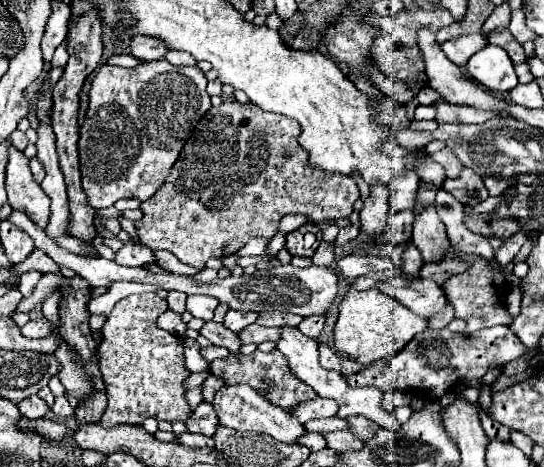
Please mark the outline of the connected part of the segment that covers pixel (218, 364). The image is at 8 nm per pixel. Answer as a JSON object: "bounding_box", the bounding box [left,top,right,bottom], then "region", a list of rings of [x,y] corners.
{"bounding_box":[210,349,316,411],"region":[[[278,349],[270,351],[270,353],[262,353],[262,351],[254,351],[252,355],[236,355],[230,353],[230,357],[222,357],[218,361],[210,363],[210,373],[216,377],[226,379],[226,385],[236,385],[236,383],[246,383],[252,389],[256,389],[264,399],[268,399],[272,405],[278,405],[286,411],[294,409],[296,405],[310,401],[312,397],[316,397],[314,389],[310,389],[308,385],[304,385],[302,381],[298,381],[290,367],[286,365],[286,357],[282,357],[282,353]]]}

